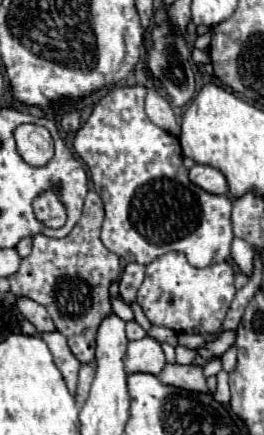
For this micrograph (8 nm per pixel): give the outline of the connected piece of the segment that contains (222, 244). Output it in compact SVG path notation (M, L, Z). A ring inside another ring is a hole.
M115 87L93 109L91 117L77 131L73 147L75 153L87 163L95 191L105 203L105 221L101 229L103 245L121 259L149 265L153 259L169 253L183 251L193 267L207 267L215 261L229 257L233 229L231 229L231 199L227 195L213 195L193 185L183 167L183 153L179 139L169 131L149 121L143 101L147 87Z

